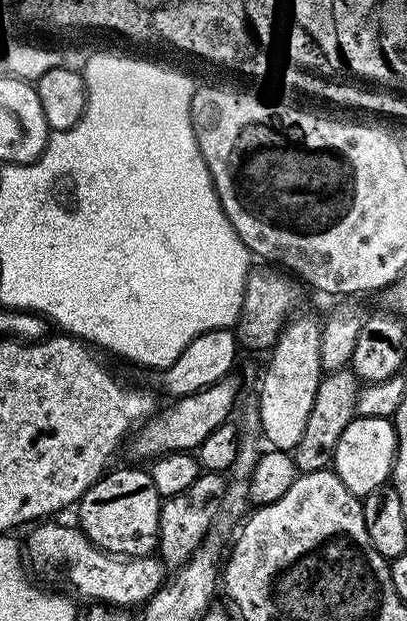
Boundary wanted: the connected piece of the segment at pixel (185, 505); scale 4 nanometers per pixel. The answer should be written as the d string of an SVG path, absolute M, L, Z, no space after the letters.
M203 472L189 486L189 490L181 490L181 494L173 494L163 500L159 515L159 547L157 555L168 569L178 570L199 547L207 533L216 527L215 519L219 516L219 508L224 507L225 495L229 484L217 472Z

